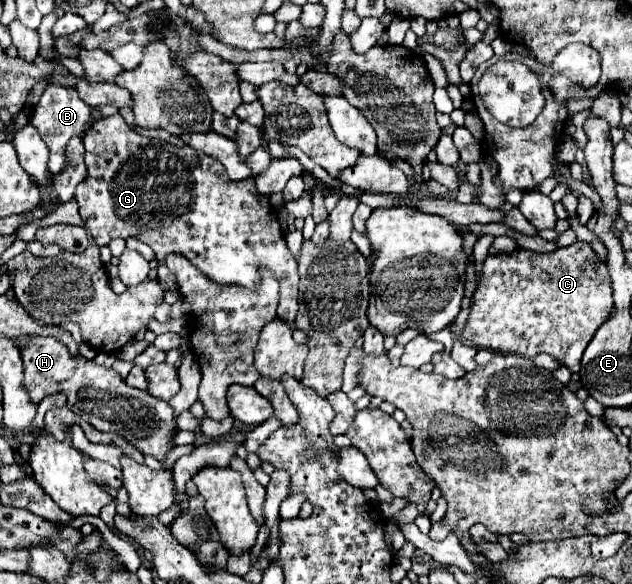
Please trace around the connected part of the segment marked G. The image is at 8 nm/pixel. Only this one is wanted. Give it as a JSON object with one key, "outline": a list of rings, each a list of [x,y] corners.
{"outline":[[[122,115],[102,117],[92,131],[84,137],[86,147],[86,167],[88,177],[80,187],[76,187],[76,201],[80,205],[80,217],[90,229],[94,241],[102,247],[108,245],[114,237],[136,237],[154,249],[158,263],[166,263],[168,253],[180,253],[190,263],[194,263],[208,279],[218,285],[238,285],[250,291],[260,287],[262,271],[270,271],[276,275],[280,283],[280,303],[278,317],[266,325],[260,333],[260,341],[254,349],[254,367],[260,375],[268,375],[272,379],[282,379],[290,375],[294,379],[302,379],[304,361],[308,357],[308,345],[300,345],[292,339],[292,329],[286,321],[294,321],[298,313],[298,265],[290,251],[286,249],[286,241],[274,215],[274,207],[258,197],[254,180],[270,165],[272,157],[264,147],[258,147],[246,158],[251,166],[251,174],[242,181],[232,181],[226,177],[226,169],[216,159],[196,151],[192,147],[176,147],[166,141],[150,139],[138,135],[130,129]]]}

